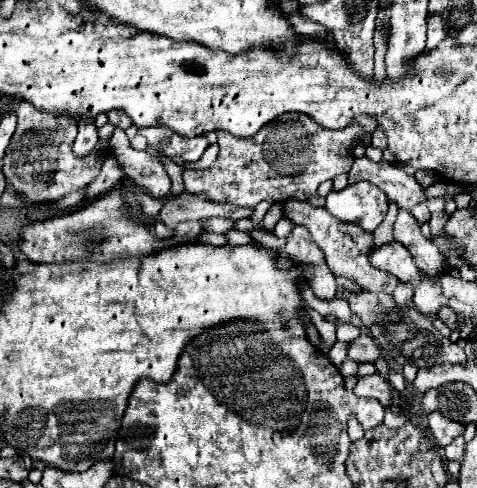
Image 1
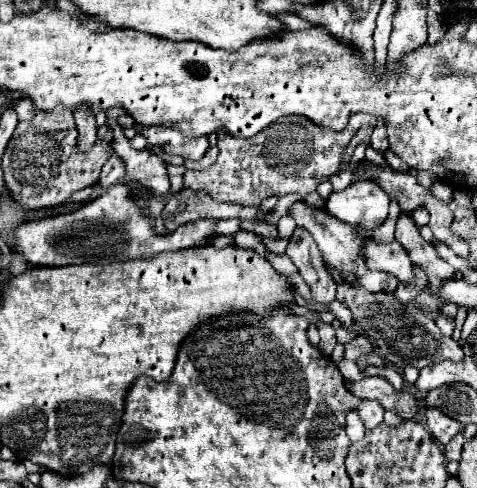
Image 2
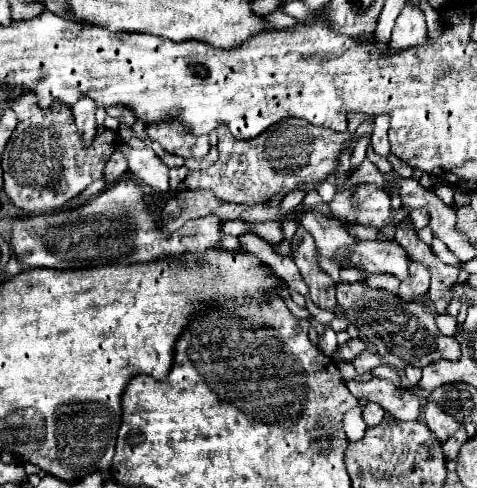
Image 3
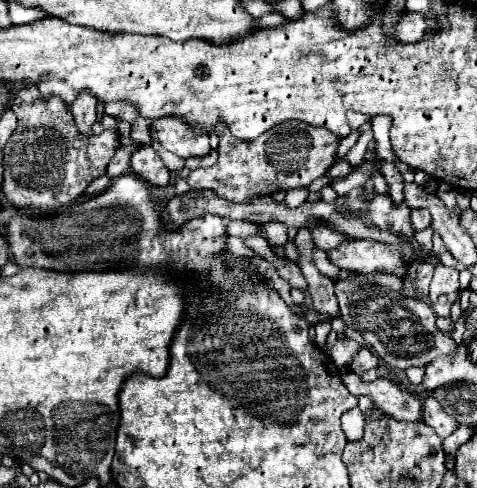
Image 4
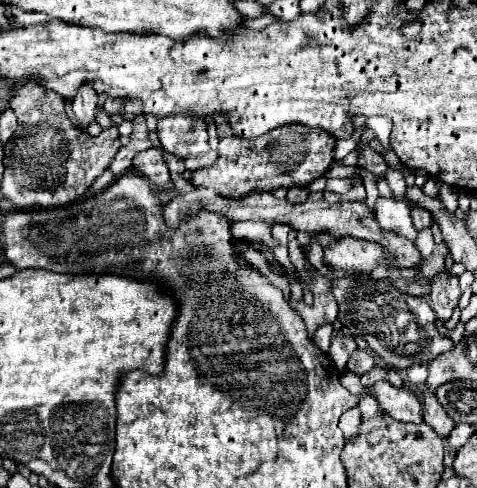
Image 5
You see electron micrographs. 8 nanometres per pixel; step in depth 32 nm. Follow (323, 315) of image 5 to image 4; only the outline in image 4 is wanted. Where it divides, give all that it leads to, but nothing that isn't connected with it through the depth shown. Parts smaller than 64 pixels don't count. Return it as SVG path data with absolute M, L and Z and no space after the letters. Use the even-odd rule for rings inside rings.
M300 230L296 234L296 246L300 250L300 270L308 282L308 292L312 294L314 306L312 308L302 308L302 314L306 318L306 322L310 324L310 328L314 328L314 324L320 322L320 314L328 314L330 318L338 316L338 302L334 296L334 282L326 276L322 276L318 272L318 268L312 262L312 236L308 230Z

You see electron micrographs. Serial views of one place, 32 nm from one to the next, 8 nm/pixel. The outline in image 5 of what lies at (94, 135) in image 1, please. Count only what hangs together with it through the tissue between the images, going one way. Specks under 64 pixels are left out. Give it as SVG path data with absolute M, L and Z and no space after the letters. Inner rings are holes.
M88 84L84 88L80 88L80 92L76 92L74 100L72 100L72 108L76 118L80 120L80 128L86 130L86 124L94 120L94 110L98 106L98 96L96 92L92 92L92 88L88 88Z

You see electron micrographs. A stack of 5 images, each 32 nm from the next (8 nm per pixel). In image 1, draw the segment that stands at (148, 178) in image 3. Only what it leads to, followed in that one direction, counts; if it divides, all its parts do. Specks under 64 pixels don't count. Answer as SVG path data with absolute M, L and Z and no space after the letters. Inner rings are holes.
M114 128L110 138L110 152L116 156L124 174L130 182L144 188L154 198L166 198L170 192L170 178L158 156L148 152L138 152L130 146L128 136L122 128Z

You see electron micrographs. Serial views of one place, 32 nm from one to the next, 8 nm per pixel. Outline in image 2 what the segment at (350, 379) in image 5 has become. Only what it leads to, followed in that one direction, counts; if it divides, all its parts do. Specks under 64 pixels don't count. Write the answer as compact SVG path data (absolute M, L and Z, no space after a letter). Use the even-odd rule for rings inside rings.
M362 378L350 384L350 392L364 400L376 400L384 410L398 414L402 420L412 420L418 412L418 400L410 392L394 390L394 386L384 378Z

